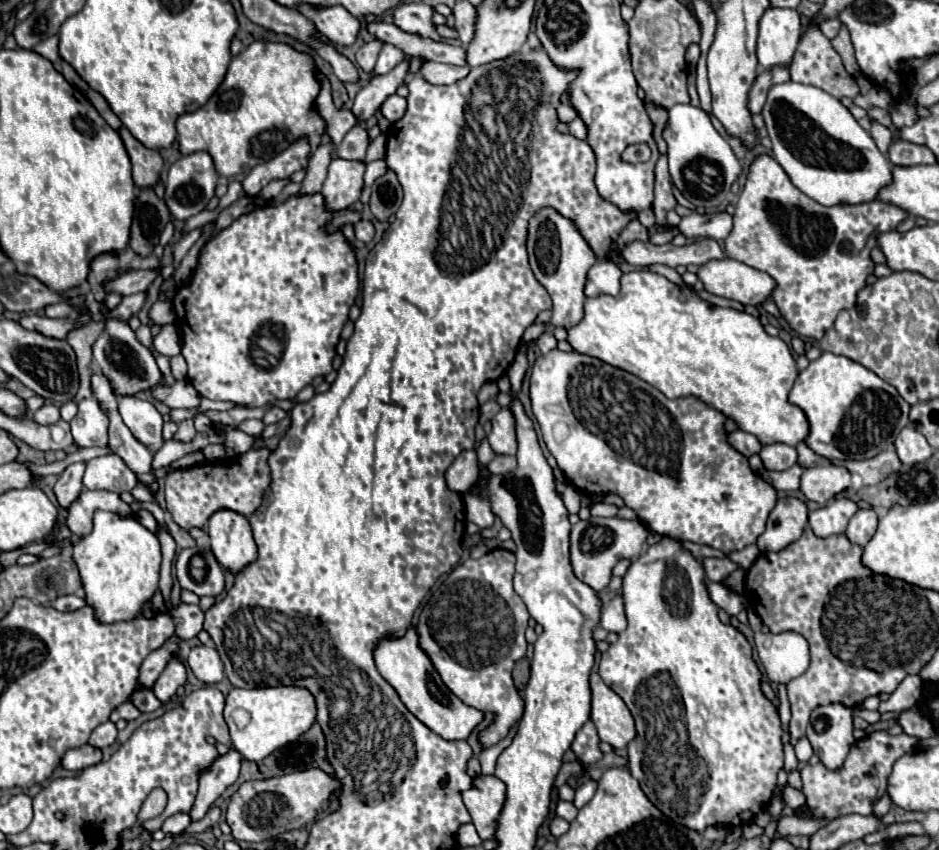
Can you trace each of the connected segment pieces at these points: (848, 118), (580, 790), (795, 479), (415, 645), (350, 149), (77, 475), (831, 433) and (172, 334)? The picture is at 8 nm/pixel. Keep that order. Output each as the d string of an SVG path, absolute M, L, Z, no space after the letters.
M793 81L773 85L767 93L763 105L763 121L773 143L773 157L785 169L795 187L807 193L811 199L821 205L839 205L839 203L867 203L877 197L877 191L883 185L891 183L891 165L885 155L877 149L871 135L855 121L849 109L833 95L811 85L799 85Z
M587 781L583 783L581 787L577 787L575 791L575 807L581 809L583 805L587 805L587 801L591 801L591 797L595 795L595 789L597 789L597 781Z
M793 465L791 469L787 471L763 471L761 477L773 485L775 489L783 489L783 491L793 491L793 489L799 489L799 477L803 473L803 467L801 465Z
M411 625L405 635L401 637L383 637L375 651L373 659L377 665L377 671L383 675L387 683L393 685L393 689L399 693L405 707L431 731L441 735L443 739L467 739L469 733L479 725L483 719L483 713L477 709L471 709L465 705L455 693L447 689L447 685L441 681L437 669L433 667L429 655L419 647L419 633Z
M355 125L341 141L341 145L337 147L335 155L343 157L343 159L365 159L365 151L369 147L369 137L367 131L359 125Z
M71 463L57 479L55 483L55 495L59 499L59 505L61 507L69 507L77 495L81 493L83 485L81 485L81 479L83 479L83 473L85 473L85 463Z
M821 353L819 359L799 373L789 401L801 407L809 419L811 431L805 443L829 461L871 459L885 451L909 423L909 403L893 385L861 363L835 353Z
M163 325L161 333L153 339L153 343L155 343L155 349L161 355L173 357L173 355L181 353L181 339L179 339L179 333L177 333L175 325Z

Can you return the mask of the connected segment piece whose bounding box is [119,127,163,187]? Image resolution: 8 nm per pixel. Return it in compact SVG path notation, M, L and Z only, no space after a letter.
M127 127L119 129L119 135L125 143L125 149L129 153L131 165L133 165L133 183L135 185L155 185L159 179L159 173L163 169L163 159L157 149L149 149L143 143L139 143Z

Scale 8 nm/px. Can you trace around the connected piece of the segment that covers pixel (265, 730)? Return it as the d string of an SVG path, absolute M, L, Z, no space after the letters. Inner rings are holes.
M279 685L279 687L261 687L261 689L231 689L225 703L225 721L229 725L231 741L235 749L249 761L263 761L275 749L295 741L303 735L317 717L317 705L313 695L305 687ZM243 709L249 713L249 721L243 727L237 727L233 721L233 711Z

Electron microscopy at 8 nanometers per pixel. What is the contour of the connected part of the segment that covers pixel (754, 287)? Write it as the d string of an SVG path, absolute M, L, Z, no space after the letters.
M727 257L703 263L697 277L709 293L743 305L761 305L771 297L771 289L775 289L775 281L767 273Z

